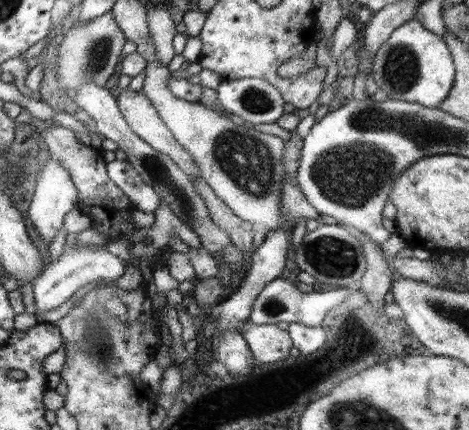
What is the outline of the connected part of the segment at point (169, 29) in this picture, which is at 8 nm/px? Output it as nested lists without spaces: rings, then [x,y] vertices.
[[[147,8],[144,11],[149,38],[151,38],[156,62],[163,67],[171,61],[174,56],[172,48],[173,36],[176,34],[175,25],[170,18],[166,8]]]

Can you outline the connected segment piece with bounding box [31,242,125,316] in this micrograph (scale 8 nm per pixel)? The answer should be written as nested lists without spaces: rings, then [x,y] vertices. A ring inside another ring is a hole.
[[[65,244],[63,246],[63,253],[59,257],[49,262],[42,274],[33,282],[31,282],[31,291],[33,291],[33,298],[35,302],[35,314],[41,312],[49,312],[57,306],[61,306],[75,290],[89,284],[89,282],[98,282],[101,285],[108,286],[108,284],[123,275],[125,270],[125,262],[117,256],[110,254],[107,249],[97,248],[91,250],[87,248],[87,244],[77,245]]]

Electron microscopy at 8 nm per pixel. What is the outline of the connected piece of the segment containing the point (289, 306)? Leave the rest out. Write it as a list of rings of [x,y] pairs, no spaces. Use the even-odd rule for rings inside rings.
[[[275,278],[271,282],[267,282],[259,294],[255,296],[249,314],[249,320],[253,324],[277,324],[277,322],[291,322],[305,324],[305,326],[320,326],[321,321],[327,311],[336,307],[343,299],[347,297],[350,290],[345,287],[339,287],[336,290],[318,292],[317,289],[312,292],[301,292],[296,289],[295,285],[289,283],[285,279]]]

